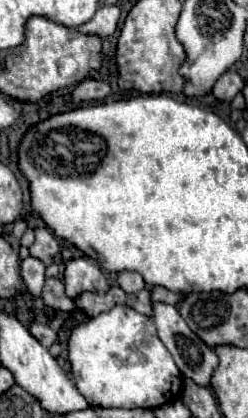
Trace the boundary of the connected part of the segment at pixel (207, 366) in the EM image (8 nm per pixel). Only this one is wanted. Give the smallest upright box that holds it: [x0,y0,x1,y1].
[153,305,219,385]

